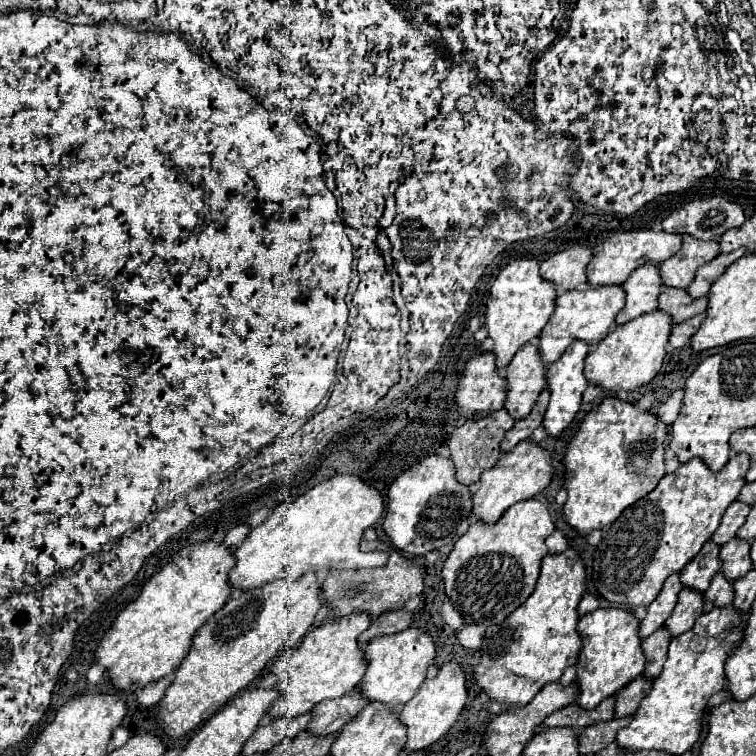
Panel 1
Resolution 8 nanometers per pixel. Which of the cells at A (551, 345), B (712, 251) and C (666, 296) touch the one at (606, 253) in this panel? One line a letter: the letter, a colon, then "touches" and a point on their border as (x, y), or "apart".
A: touches (605, 284)
B: touches (676, 253)
C: apart

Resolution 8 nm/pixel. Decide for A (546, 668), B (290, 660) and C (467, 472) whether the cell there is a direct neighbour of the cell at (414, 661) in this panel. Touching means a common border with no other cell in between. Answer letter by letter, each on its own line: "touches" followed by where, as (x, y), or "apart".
A: apart
B: touches (367, 665)
C: apart

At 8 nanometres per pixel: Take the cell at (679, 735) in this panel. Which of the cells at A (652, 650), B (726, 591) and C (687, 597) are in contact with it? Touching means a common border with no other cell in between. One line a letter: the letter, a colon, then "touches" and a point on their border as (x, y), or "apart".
A: touches (665, 660)
B: touches (719, 606)
C: touches (692, 625)

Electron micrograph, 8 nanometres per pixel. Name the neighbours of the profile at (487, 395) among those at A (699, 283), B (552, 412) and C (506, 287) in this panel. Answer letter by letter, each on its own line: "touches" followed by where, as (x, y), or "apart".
A: apart
B: apart
C: touches (495, 361)

